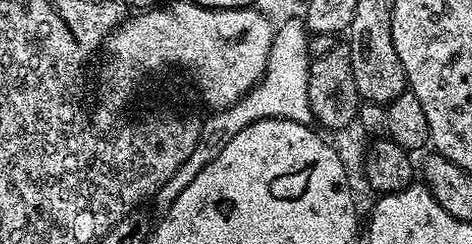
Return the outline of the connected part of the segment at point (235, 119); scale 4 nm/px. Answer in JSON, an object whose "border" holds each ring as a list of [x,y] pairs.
{"border":[[[303,18],[288,19],[275,28],[264,75],[232,106],[213,110],[212,116],[208,120],[206,118],[203,120],[200,140],[194,153],[190,153],[190,157],[186,157],[186,161],[178,165],[174,177],[170,177],[170,181],[162,184],[155,193],[154,202],[160,209],[167,209],[178,197],[178,193],[182,193],[182,189],[186,189],[186,185],[190,185],[190,181],[194,181],[194,177],[198,177],[198,173],[202,173],[202,169],[206,169],[206,165],[210,165],[210,161],[218,157],[220,150],[230,141],[234,141],[234,137],[242,133],[242,129],[246,129],[251,123],[257,123],[260,119],[289,119],[295,123],[307,124],[313,122],[308,96],[309,38],[310,32]]]}

